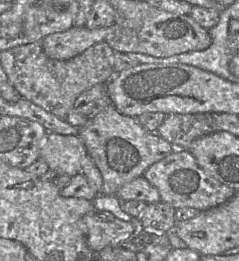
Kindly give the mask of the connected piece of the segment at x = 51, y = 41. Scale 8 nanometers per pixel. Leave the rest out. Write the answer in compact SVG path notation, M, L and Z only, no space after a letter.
M113 25L88 29L85 26L75 27L63 32L56 32L44 37L42 48L47 57L56 60L69 60L90 46L105 41L113 32Z

